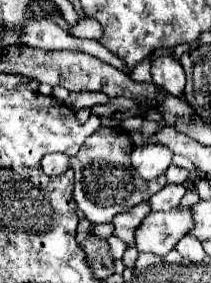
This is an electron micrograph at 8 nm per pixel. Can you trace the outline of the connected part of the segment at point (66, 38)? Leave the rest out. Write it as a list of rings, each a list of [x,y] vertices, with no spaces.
[[[51,18],[37,20],[37,28],[31,28],[31,32],[23,26],[21,40],[27,46],[43,48],[43,50],[83,50],[83,52],[89,52],[91,56],[99,58],[101,62],[111,64],[113,68],[125,70],[125,64],[113,52],[109,52],[105,46],[101,46],[95,40],[81,40],[81,38],[71,36],[61,26],[57,26]]]

